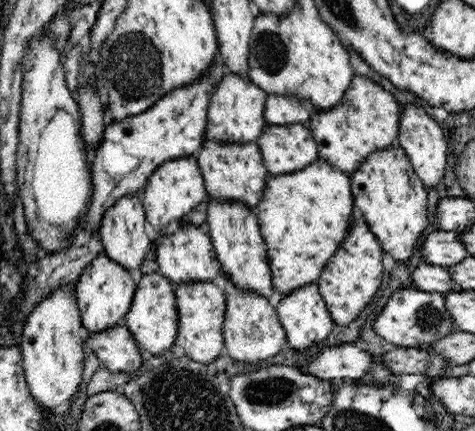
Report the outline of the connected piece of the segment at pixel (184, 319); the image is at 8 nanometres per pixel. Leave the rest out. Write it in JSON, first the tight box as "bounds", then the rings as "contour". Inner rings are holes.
{"bounds":[175,282,226,364],"contour":[[[213,282],[182,283],[175,286],[178,310],[178,335],[176,345],[182,347],[192,361],[209,364],[224,353],[223,327],[226,315],[225,291]]]}

